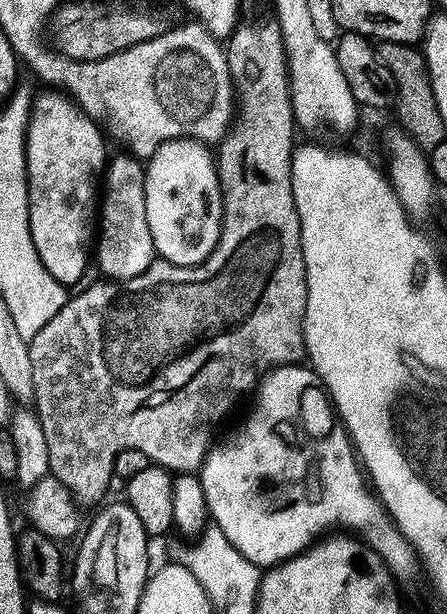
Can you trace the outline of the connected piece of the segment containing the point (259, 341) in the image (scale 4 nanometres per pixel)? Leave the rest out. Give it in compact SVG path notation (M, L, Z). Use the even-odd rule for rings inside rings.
M275 19L248 20L237 23L235 30L226 40L228 53L228 69L232 75L232 87L238 107L234 112L234 123L219 141L215 153L216 173L220 175L220 189L224 195L224 213L220 237L211 252L201 264L178 266L168 260L155 259L151 266L142 270L129 280L116 282L100 282L92 284L85 292L77 294L73 300L65 299L61 303L58 314L38 330L38 334L30 341L30 367L34 370L34 411L40 420L42 434L46 434L46 454L50 454L48 471L66 490L73 500L81 506L99 505L108 492L108 483L114 480L114 458L122 450L142 450L148 461L159 464L173 474L196 474L208 457L208 450L214 443L212 435L216 427L236 408L236 403L244 395L251 393L259 385L264 373L283 364L298 364L305 359L304 351L304 314L308 297L308 279L306 278L306 262L302 254L302 238L300 237L300 219L294 202L292 189L292 95L288 89L288 59L284 53L284 43L280 27Z

